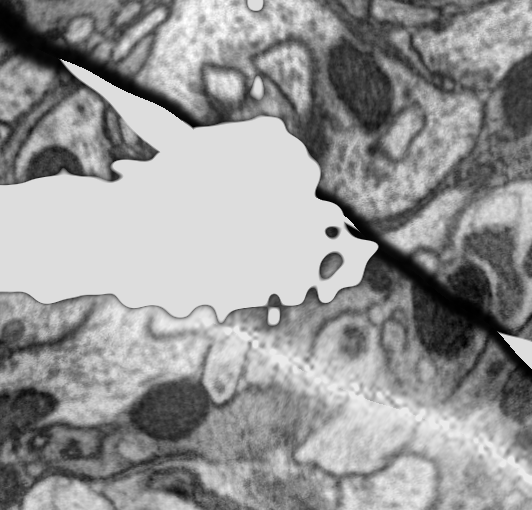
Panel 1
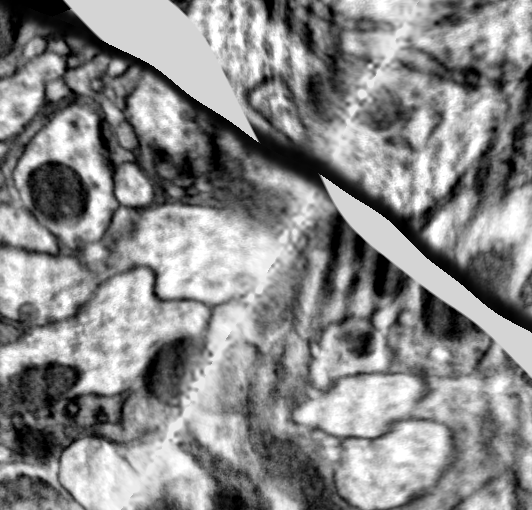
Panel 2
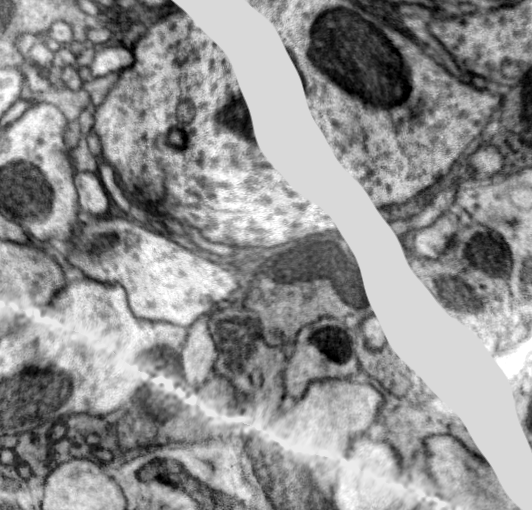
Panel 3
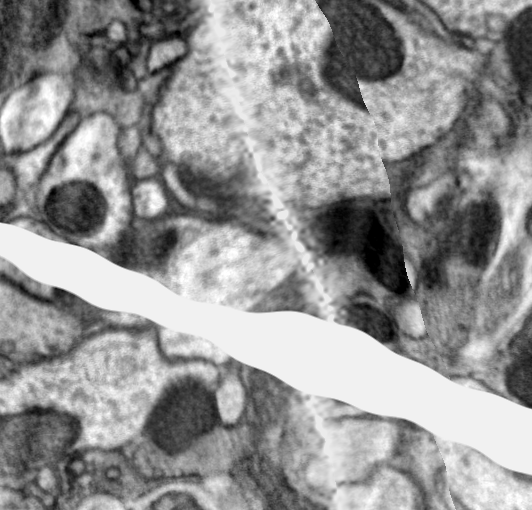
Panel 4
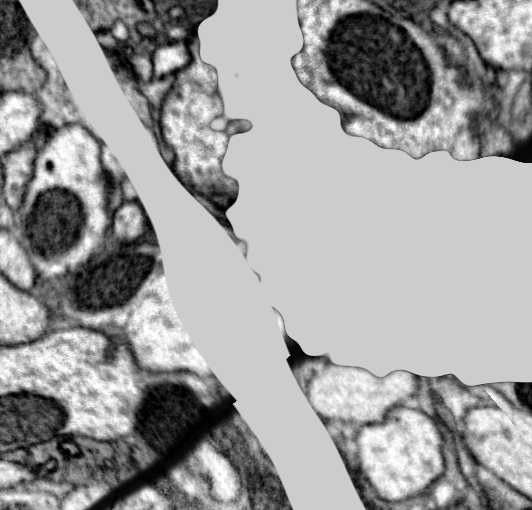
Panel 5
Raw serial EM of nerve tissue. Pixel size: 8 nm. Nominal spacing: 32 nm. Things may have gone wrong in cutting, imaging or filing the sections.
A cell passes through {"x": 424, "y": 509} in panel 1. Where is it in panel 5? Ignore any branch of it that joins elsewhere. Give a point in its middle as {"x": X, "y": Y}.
{"x": 402, "y": 457}

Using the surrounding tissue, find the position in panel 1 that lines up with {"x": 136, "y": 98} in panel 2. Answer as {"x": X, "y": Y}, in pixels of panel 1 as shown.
{"x": 142, "y": 76}

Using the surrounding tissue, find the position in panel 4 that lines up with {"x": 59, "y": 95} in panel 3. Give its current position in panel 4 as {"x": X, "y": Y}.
{"x": 115, "y": 100}

